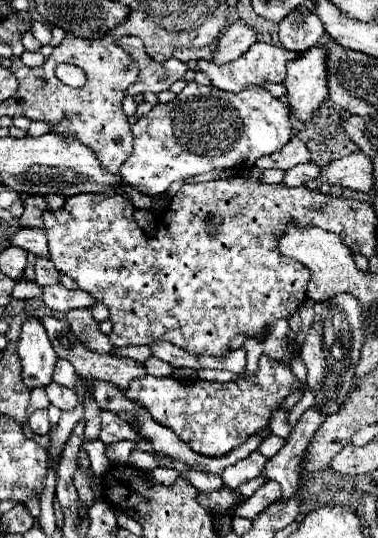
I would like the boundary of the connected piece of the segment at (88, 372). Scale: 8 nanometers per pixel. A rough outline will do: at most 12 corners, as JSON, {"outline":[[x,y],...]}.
{"outline":[[42,317],[58,357],[84,379],[112,381],[126,391],[144,365],[88,351],[70,327]]}

